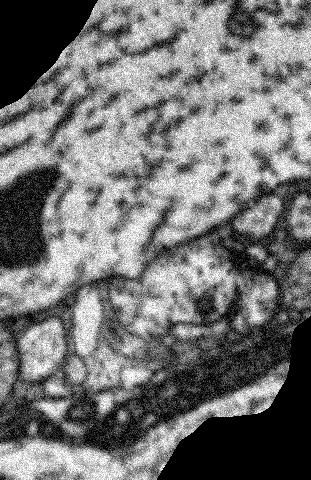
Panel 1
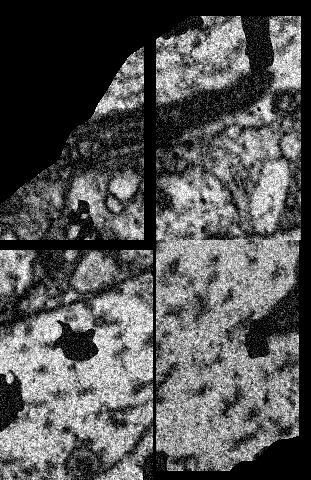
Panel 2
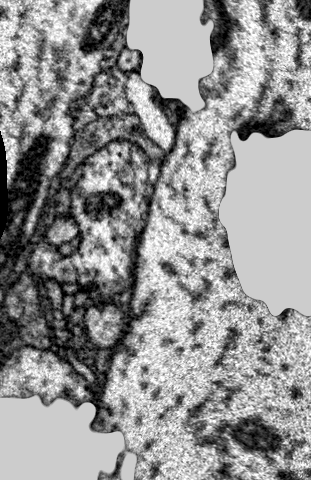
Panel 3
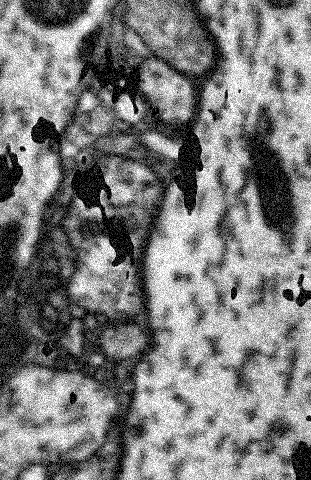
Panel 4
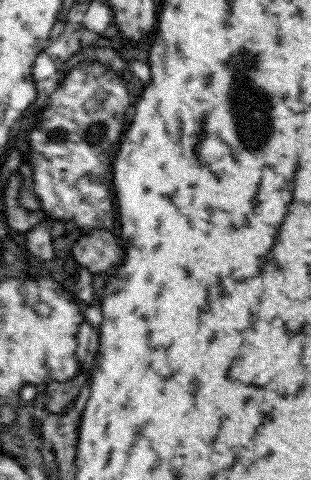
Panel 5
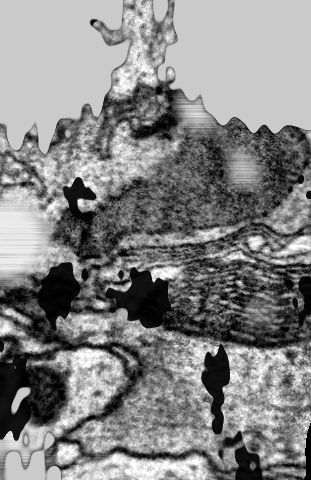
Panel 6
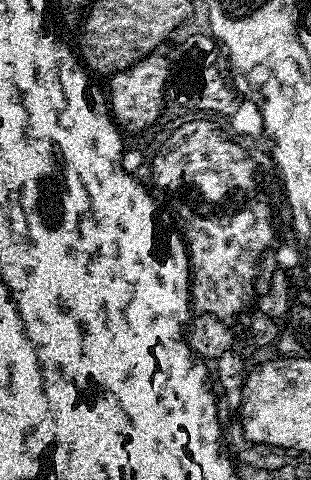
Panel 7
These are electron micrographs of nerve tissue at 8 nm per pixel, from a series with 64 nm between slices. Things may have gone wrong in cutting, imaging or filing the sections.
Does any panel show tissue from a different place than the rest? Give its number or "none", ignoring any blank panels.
6

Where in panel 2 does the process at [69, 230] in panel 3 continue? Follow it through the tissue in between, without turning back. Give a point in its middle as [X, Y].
[123, 186]

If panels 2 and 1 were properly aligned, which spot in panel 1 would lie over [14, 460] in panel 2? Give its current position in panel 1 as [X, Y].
[305, 23]

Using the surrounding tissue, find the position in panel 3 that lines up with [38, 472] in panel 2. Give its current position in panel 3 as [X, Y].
[226, 470]

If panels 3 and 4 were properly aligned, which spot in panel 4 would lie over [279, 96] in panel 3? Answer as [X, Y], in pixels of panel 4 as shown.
[261, 92]

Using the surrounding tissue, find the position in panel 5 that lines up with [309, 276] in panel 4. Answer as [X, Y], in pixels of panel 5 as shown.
[283, 197]

